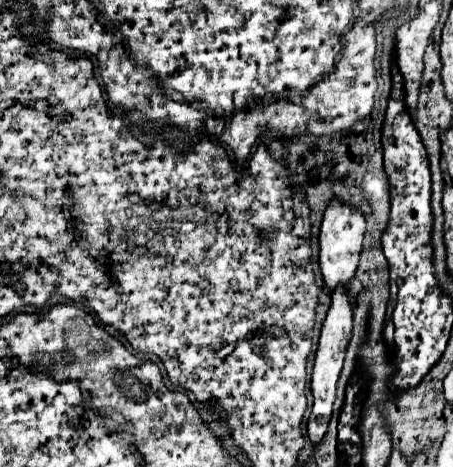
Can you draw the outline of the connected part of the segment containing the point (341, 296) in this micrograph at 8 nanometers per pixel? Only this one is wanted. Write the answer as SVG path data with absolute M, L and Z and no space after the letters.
M338 287L338 289L332 291L332 305L330 305L326 321L322 325L316 363L314 363L314 373L312 373L314 407L312 407L312 415L308 419L308 437L310 437L312 443L322 441L322 437L326 435L330 415L332 415L332 405L334 405L334 399L336 399L336 381L338 381L338 375L342 371L342 361L344 361L344 353L346 353L346 347L348 347L350 335L352 335L352 307L350 307L350 301L348 301L348 287Z

